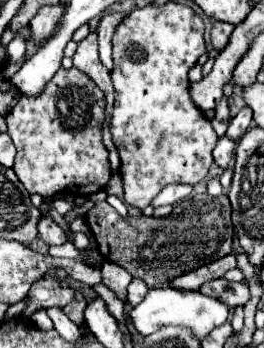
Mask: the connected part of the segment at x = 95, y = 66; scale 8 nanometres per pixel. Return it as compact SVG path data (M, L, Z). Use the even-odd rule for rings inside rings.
M89 33L87 39L83 39L77 47L77 53L73 55L73 65L87 73L97 87L105 93L106 112L111 117L115 102L115 91L109 79L109 69L101 63L99 51L97 51L97 35Z

